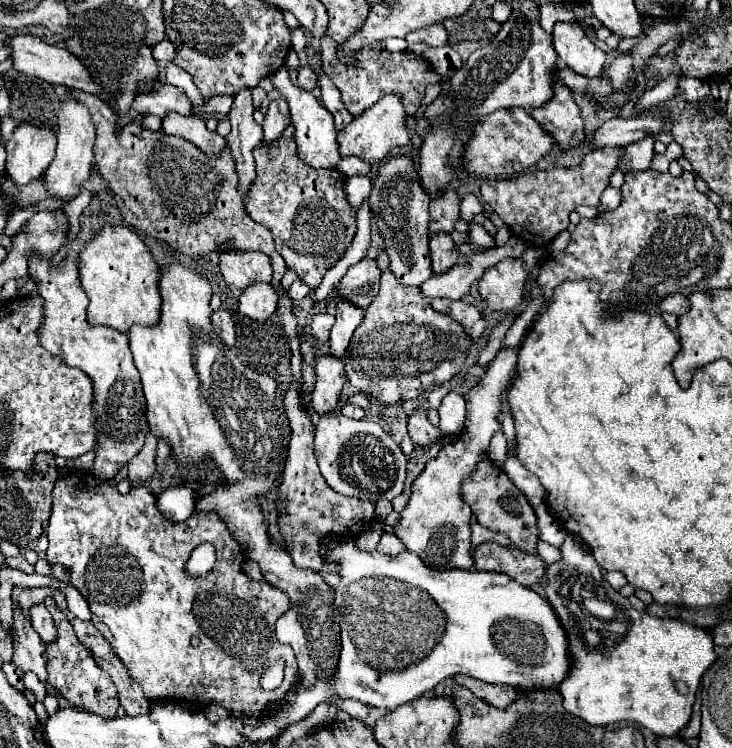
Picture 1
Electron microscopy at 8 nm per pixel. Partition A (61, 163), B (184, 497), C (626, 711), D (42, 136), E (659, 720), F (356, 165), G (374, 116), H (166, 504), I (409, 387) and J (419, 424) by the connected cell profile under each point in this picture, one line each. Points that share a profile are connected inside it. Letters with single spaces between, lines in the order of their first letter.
A
B H
C E
D
F
G
I
J

